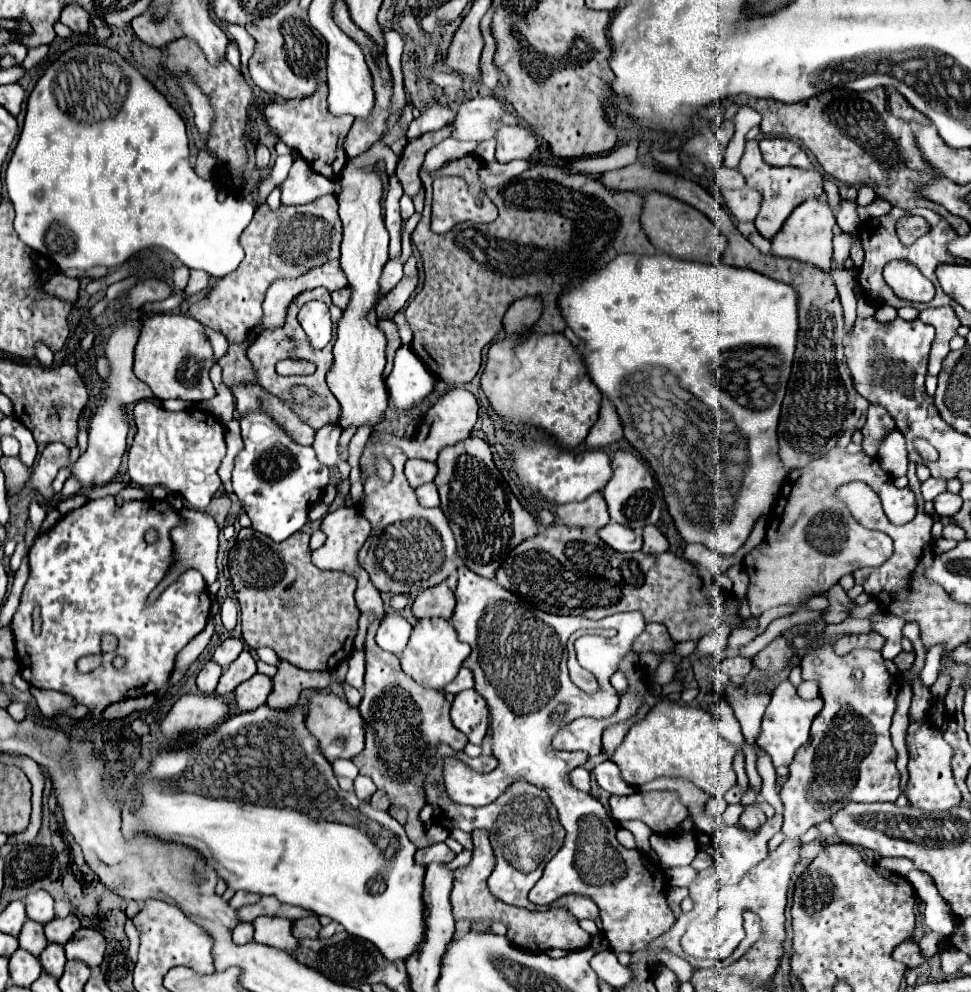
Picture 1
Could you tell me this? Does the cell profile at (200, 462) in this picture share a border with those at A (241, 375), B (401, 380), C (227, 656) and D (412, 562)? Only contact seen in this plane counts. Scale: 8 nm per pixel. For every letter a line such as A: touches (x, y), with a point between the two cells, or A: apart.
A: apart
B: apart
C: apart
D: apart

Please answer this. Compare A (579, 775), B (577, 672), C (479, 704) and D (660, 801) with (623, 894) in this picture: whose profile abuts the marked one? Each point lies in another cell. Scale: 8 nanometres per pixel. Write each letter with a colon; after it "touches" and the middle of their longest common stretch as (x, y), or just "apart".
A: touches (572, 784)
B: touches (579, 664)
C: touches (485, 704)
D: touches (612, 818)

